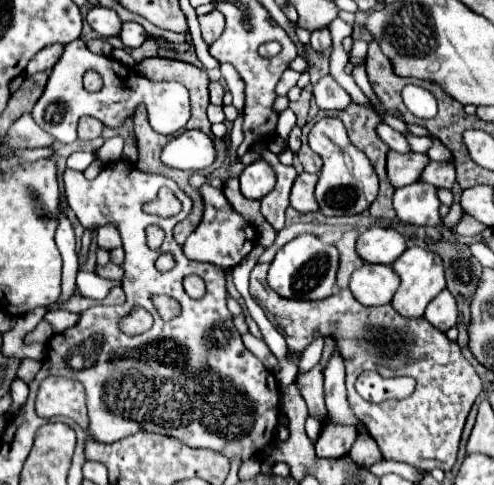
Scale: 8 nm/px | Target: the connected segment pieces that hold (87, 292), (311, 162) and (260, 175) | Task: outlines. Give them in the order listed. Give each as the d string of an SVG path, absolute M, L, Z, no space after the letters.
M78 272L76 276L76 286L80 290L82 296L88 296L88 298L94 298L94 294L108 294L108 290L112 286L120 286L120 282L110 282L110 280L104 280L100 276L96 276L94 272Z
M306 122L306 124L302 126L302 148L300 148L300 152L298 152L298 158L300 158L300 162L302 162L302 166L304 166L306 172L318 174L320 168L322 168L322 160L320 160L320 156L314 154L314 152L310 150L310 146L308 146L308 142L306 142L308 132L310 132L310 122Z
M258 160L244 168L240 174L240 192L248 200L262 200L276 184L274 170L268 166L268 162Z

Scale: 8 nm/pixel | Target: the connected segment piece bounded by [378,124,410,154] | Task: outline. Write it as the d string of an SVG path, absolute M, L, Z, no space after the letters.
M380 124L380 126L378 126L378 136L390 146L390 150L396 150L396 152L400 152L400 154L408 154L408 152L410 152L410 144L408 144L406 136L400 134L400 132L396 132L396 130L390 128L388 124Z

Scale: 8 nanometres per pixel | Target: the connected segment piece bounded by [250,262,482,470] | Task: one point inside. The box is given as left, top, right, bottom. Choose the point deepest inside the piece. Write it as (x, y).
(425, 433)

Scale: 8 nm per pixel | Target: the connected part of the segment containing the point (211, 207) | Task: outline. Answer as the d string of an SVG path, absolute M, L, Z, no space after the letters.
M204 184L200 188L200 192L204 196L204 218L202 218L200 226L186 238L184 254L188 254L188 260L210 262L210 264L216 264L224 270L230 270L252 250L254 240L256 240L256 230L250 226L250 236L246 234L248 232L248 222L232 210L232 206L228 204L222 190L216 190L212 186Z

